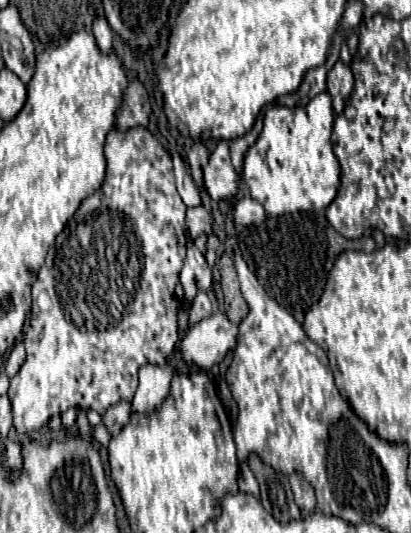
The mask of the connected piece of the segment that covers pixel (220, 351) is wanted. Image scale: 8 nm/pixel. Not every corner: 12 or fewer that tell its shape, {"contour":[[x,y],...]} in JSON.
{"contour":[[224,313],[190,325],[178,345],[186,365],[208,371],[234,349]]}

